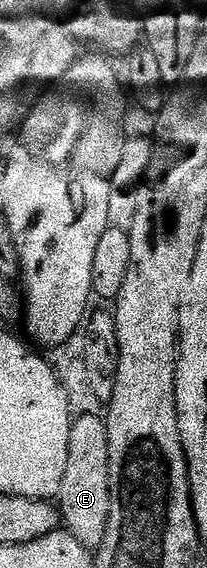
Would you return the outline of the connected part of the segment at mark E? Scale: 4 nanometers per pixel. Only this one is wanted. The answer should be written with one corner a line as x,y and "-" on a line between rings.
100,415
74,419
67,446
67,470
59,493
59,511
64,531
90,550
100,548
107,538
107,522
111,514
109,485
109,426

